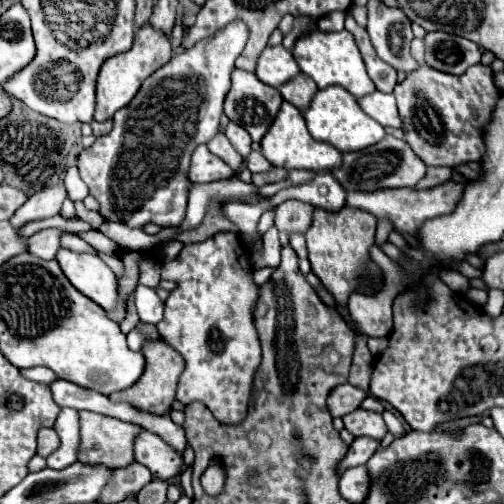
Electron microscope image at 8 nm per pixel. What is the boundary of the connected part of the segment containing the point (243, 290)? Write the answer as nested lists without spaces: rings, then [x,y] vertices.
[[[216,234],[200,244],[186,244],[180,252],[180,258],[176,260],[170,260],[162,266],[162,280],[178,280],[178,288],[170,292],[170,298],[166,300],[166,308],[164,308],[164,318],[162,322],[156,326],[160,336],[176,350],[182,354],[184,358],[184,372],[180,374],[180,380],[178,380],[178,390],[176,390],[176,400],[182,402],[184,406],[194,402],[194,400],[200,400],[200,398],[216,398],[216,418],[218,420],[224,420],[224,424],[236,424],[236,422],[242,422],[244,414],[246,414],[246,408],[248,408],[248,398],[250,398],[250,390],[252,390],[252,380],[254,380],[254,372],[260,364],[260,342],[258,342],[258,334],[256,334],[256,328],[254,328],[254,322],[252,322],[252,306],[256,306],[256,298],[258,298],[258,286],[252,282],[252,266],[248,262],[248,256],[250,256],[250,250],[240,242],[238,234]]]

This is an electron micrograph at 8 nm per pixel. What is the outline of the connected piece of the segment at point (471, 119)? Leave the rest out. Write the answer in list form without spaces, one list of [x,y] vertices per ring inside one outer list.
[[[476,64],[460,76],[440,74],[430,66],[420,66],[416,74],[408,74],[404,82],[396,86],[394,96],[406,134],[404,140],[426,166],[454,168],[482,158],[482,126],[490,120],[492,108],[500,98],[500,90],[492,82],[490,66]]]

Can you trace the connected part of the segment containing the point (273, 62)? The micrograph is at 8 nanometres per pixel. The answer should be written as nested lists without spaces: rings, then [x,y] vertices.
[[[282,44],[266,46],[256,60],[256,78],[268,86],[282,86],[288,78],[294,78],[300,72],[298,64],[292,58],[292,52],[286,50]]]

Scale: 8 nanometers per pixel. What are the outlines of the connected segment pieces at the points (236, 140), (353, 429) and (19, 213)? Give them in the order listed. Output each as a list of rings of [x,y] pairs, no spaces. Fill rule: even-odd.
[[[230,122],[230,124],[226,126],[224,134],[226,134],[226,136],[228,136],[228,140],[232,142],[232,146],[240,152],[240,156],[242,156],[242,158],[246,158],[246,156],[250,154],[250,144],[252,144],[252,140],[250,140],[250,134],[248,134],[246,130],[242,130],[242,126],[240,126],[240,124]]]
[[[354,410],[350,414],[346,414],[344,418],[344,426],[352,436],[370,436],[376,440],[382,440],[386,434],[386,424],[382,420],[380,414],[376,412],[368,412],[368,410]]]
[[[64,182],[44,188],[40,192],[36,192],[34,196],[28,198],[28,202],[16,210],[16,214],[10,218],[14,230],[20,230],[24,224],[32,222],[32,220],[40,220],[46,216],[54,216],[60,212],[62,202],[68,198],[66,186]]]

